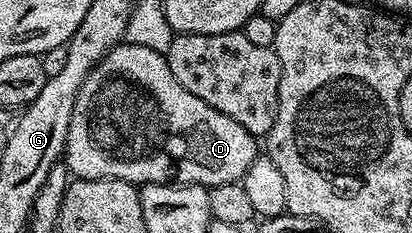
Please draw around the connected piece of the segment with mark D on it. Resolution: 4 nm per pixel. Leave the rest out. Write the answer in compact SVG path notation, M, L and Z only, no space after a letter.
M120 44L111 49L93 67L91 75L83 81L83 87L79 89L79 95L73 104L73 116L69 120L67 143L63 145L63 158L68 171L76 179L112 178L113 180L125 180L136 184L178 184L210 188L243 179L249 164L253 164L253 160L257 156L255 142L257 142L256 135L249 133L245 128L241 128L241 124L237 124L237 120L229 120L229 116L217 112L217 108L209 108L209 104L205 104L203 100L197 100L197 96L193 96L193 92L185 92L185 88L181 88L181 84L177 84L173 72L169 72L169 64L164 55L134 44Z

